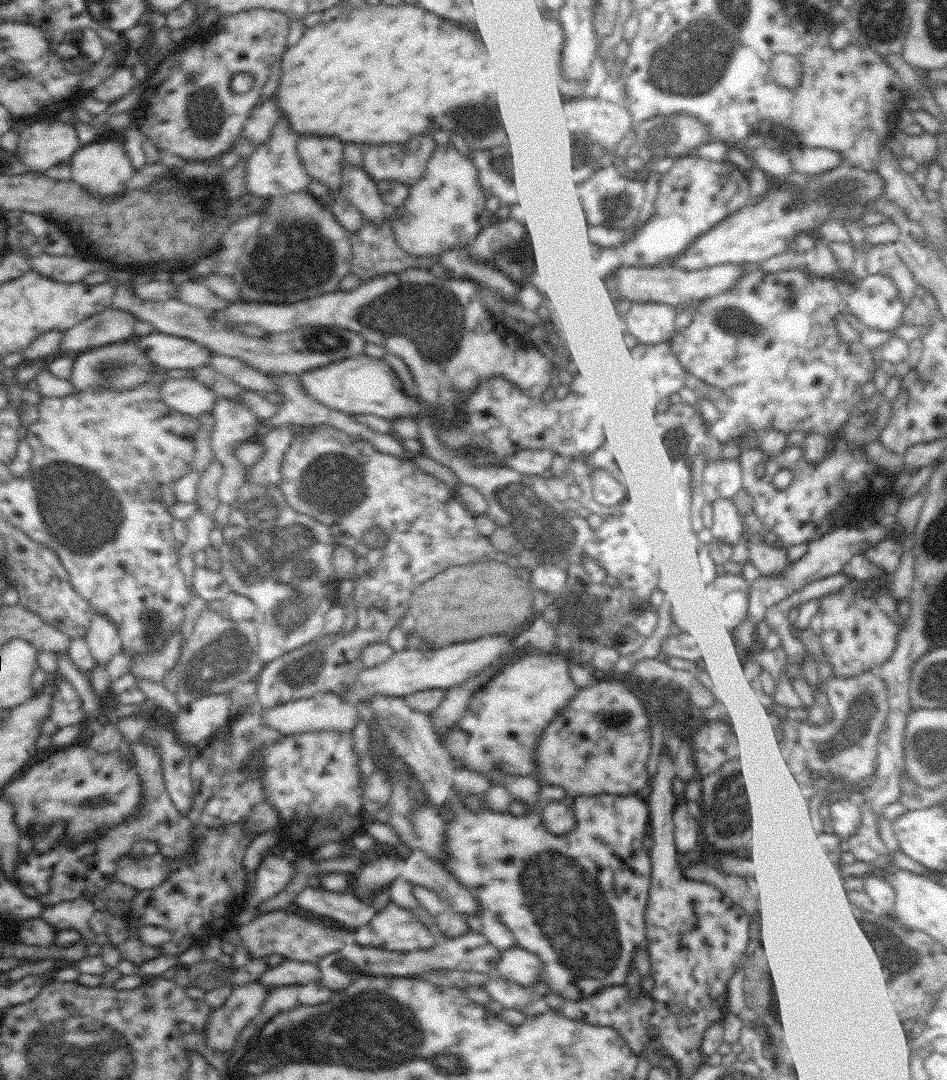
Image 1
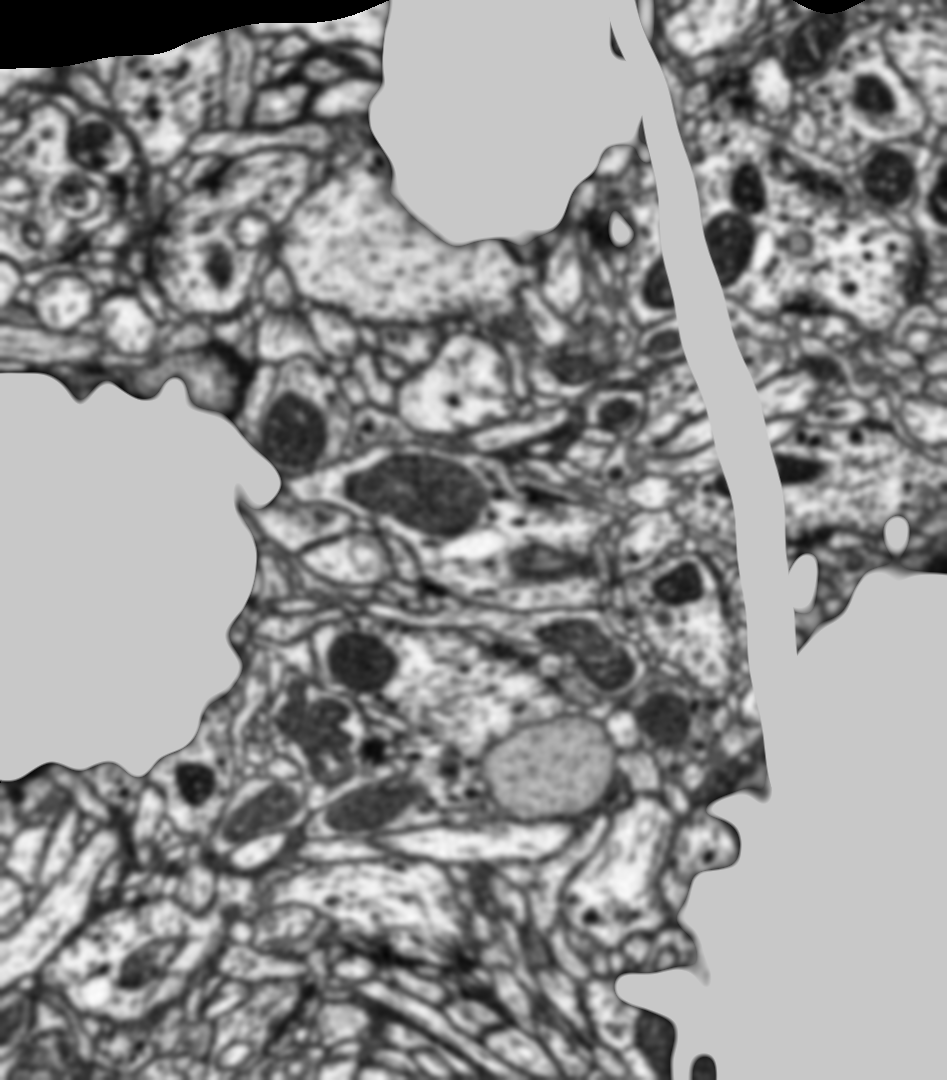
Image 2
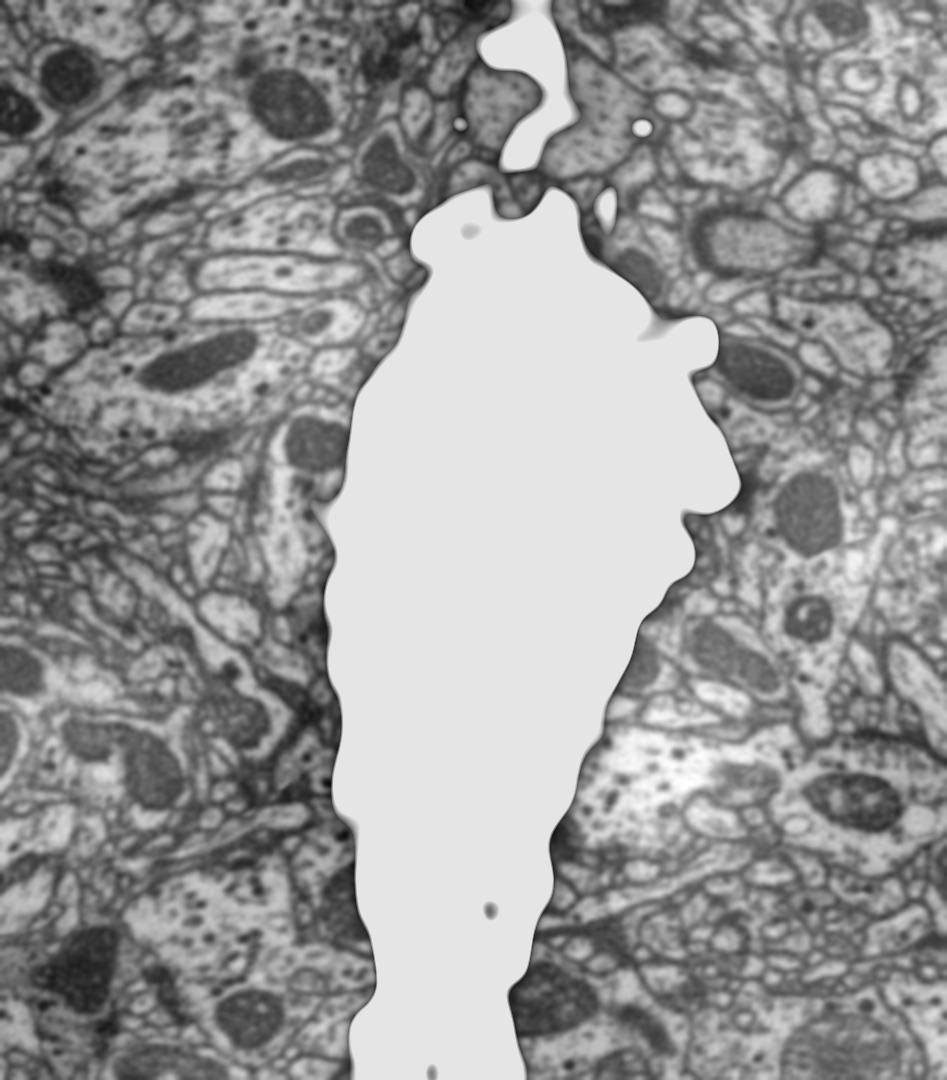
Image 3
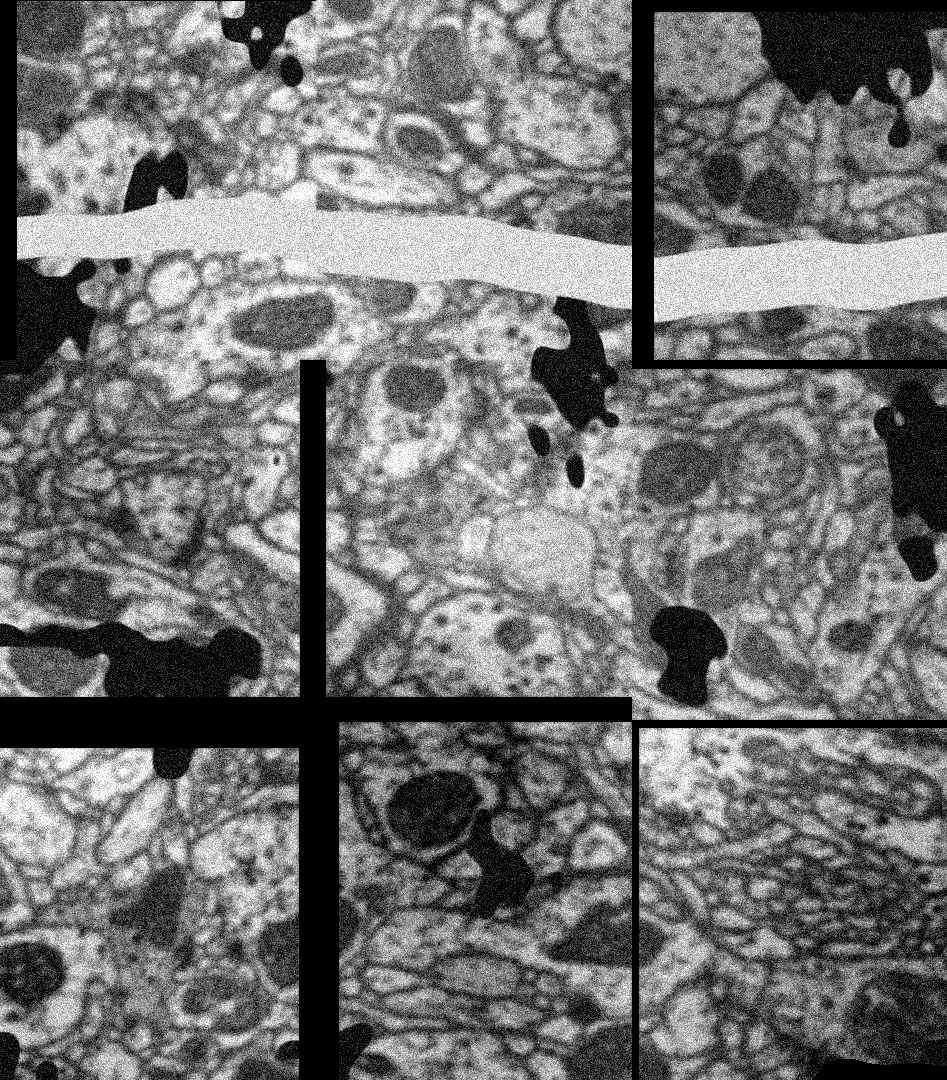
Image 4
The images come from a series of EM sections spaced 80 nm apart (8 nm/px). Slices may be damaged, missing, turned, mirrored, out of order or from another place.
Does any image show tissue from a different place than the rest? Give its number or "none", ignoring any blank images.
none

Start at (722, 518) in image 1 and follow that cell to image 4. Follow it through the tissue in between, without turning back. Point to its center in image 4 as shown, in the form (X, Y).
(265, 466)

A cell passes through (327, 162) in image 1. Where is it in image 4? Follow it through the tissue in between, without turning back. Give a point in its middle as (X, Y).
(713, 123)

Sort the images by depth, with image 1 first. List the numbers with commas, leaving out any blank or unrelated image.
1, 2, 3, 4

